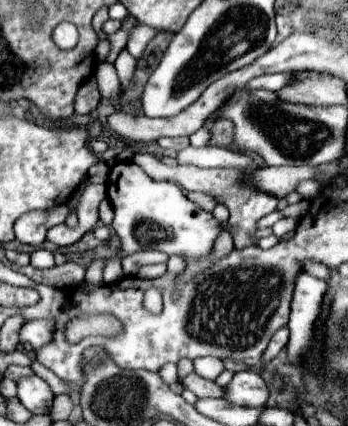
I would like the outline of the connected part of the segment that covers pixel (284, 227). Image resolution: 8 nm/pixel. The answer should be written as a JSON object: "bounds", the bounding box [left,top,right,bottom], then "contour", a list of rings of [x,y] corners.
{"bounds":[272,219,298,239],"contour":[[[280,219],[272,225],[272,233],[280,239],[286,233],[292,233],[298,227],[298,219]]]}

